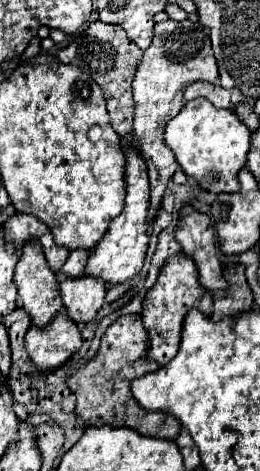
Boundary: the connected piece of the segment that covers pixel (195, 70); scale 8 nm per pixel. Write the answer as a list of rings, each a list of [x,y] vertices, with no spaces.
[[[163,21],[155,23],[155,35],[147,51],[143,51],[141,63],[137,65],[135,79],[133,79],[133,99],[135,99],[135,121],[133,121],[133,135],[137,141],[137,149],[141,151],[147,169],[149,169],[149,183],[151,183],[151,205],[149,205],[149,221],[153,221],[157,209],[161,207],[163,191],[171,181],[173,173],[179,169],[179,163],[173,151],[165,145],[163,133],[165,125],[171,121],[173,115],[179,113],[183,107],[183,89],[195,81],[217,81],[217,61],[211,51],[209,29],[201,27],[193,21]]]

